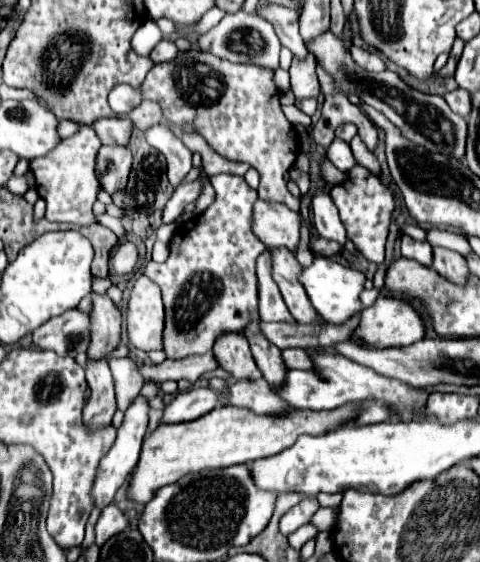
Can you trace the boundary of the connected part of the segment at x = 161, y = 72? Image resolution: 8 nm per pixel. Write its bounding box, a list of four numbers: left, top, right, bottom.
[109,49,301,211]

